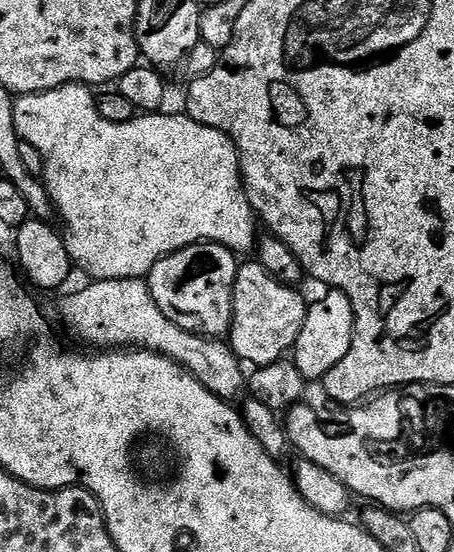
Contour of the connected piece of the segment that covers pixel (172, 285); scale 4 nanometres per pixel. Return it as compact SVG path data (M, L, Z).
M201 242L161 258L149 270L146 283L154 302L158 302L158 310L162 310L174 326L182 326L182 330L190 330L205 338L224 338L232 330L237 267L237 253L220 244Z

